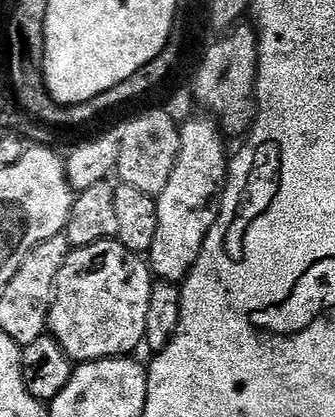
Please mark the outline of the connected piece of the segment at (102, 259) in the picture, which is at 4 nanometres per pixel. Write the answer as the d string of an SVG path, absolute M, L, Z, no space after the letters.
M117 239L92 243L83 249L71 248L64 267L60 267L54 287L54 293L62 293L62 301L51 300L48 314L49 336L58 340L71 362L125 357L133 354L133 349L143 348L148 323L148 299L152 295L154 281L150 277L149 267L142 261L145 260L139 254L124 247Z

